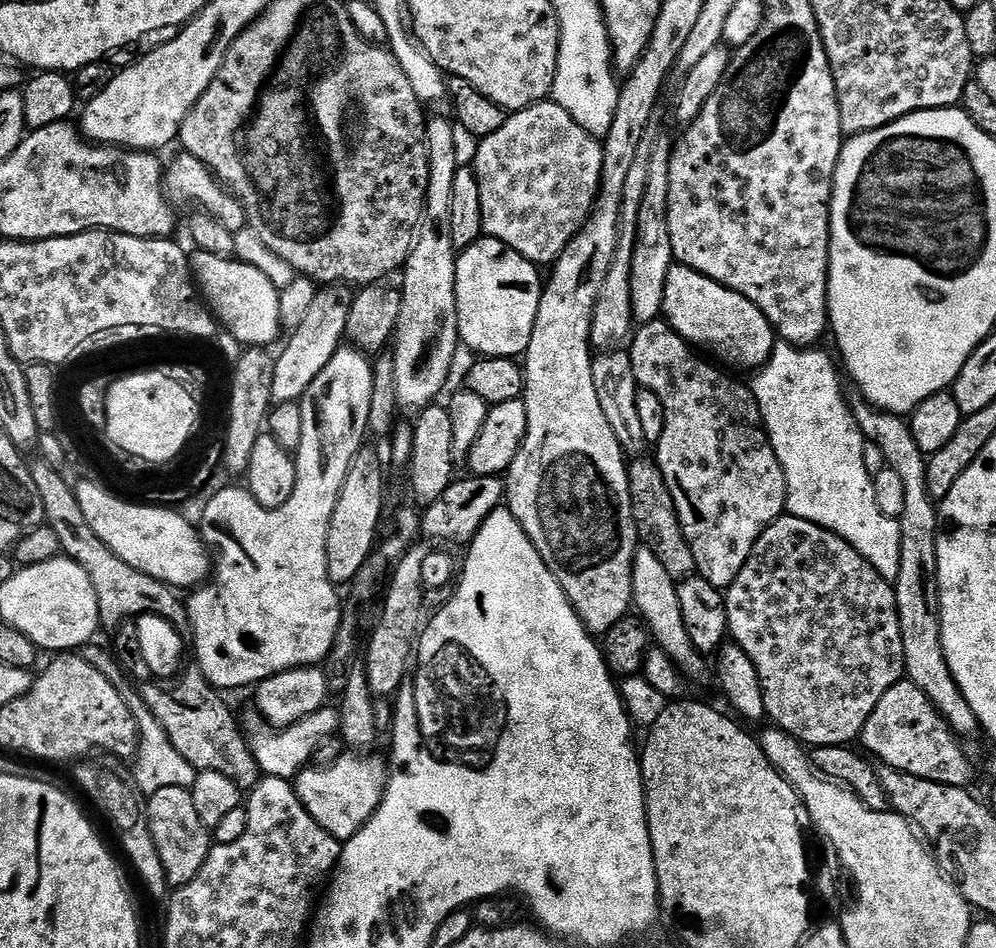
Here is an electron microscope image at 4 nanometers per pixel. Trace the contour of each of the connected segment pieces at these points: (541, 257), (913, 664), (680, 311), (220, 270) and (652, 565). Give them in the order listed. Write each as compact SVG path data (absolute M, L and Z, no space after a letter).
M541 102L521 112L511 113L505 119L502 130L494 130L494 134L483 137L477 144L480 145L476 148L474 169L481 198L483 235L518 250L518 254L525 256L532 264L555 264L562 250L566 250L578 230L582 230L596 205L602 182L603 143L582 130L582 126L578 126L578 122L574 122L562 106Z
M860 398L852 404L852 413L865 441L882 450L884 463L898 473L904 487L904 509L900 515L900 537L902 538L902 562L898 566L898 578L894 581L898 602L898 622L902 630L902 649L905 651L907 680L922 690L931 704L948 724L953 735L960 738L979 731L977 716L966 702L958 682L950 674L946 654L942 650L940 629L940 590L938 582L938 534L940 518L937 501L928 493L928 460L914 442L912 425L905 417L895 416L875 408Z
M673 263L668 271L662 316L693 349L703 350L721 365L729 364L724 365L729 369L763 368L778 343L776 333L757 304L742 298L742 294L706 278L702 273L687 268L685 264Z
M199 249L189 255L189 264L193 281L209 311L243 347L252 347L252 328L278 328L279 300L272 300L272 292L280 290L258 267L246 260Z
M643 546L637 547L632 563L632 599L635 611L647 624L655 647L662 649L685 677L691 678L703 670L705 657L696 651L696 647L690 642L690 636L686 634L682 606L678 606L676 586L677 581L672 580L670 574L666 574L662 562L658 562L654 553Z

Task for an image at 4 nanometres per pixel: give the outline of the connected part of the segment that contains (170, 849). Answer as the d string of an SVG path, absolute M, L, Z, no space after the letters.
M167 787L158 790L157 794L149 797L146 811L149 828L159 857L162 858L169 885L177 888L188 884L197 876L198 870L212 849L211 831L199 818L191 791L184 787Z

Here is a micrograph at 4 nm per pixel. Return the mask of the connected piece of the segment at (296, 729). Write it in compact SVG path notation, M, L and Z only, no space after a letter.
M325 706L294 722L285 728L274 728L264 721L264 717L255 710L249 710L243 717L239 717L238 723L244 740L248 743L250 754L254 754L254 762L258 762L261 773L264 776L273 776L292 782L298 773L313 763L313 756L322 746L322 742L333 739L340 730L340 713L335 707Z

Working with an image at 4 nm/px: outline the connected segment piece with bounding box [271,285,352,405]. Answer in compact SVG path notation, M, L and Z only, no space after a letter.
M329 285L316 292L302 325L291 331L288 344L276 356L274 381L271 387L272 401L275 405L299 401L314 378L326 368L330 358L339 350L345 339L346 320L351 305L352 294L347 287Z

